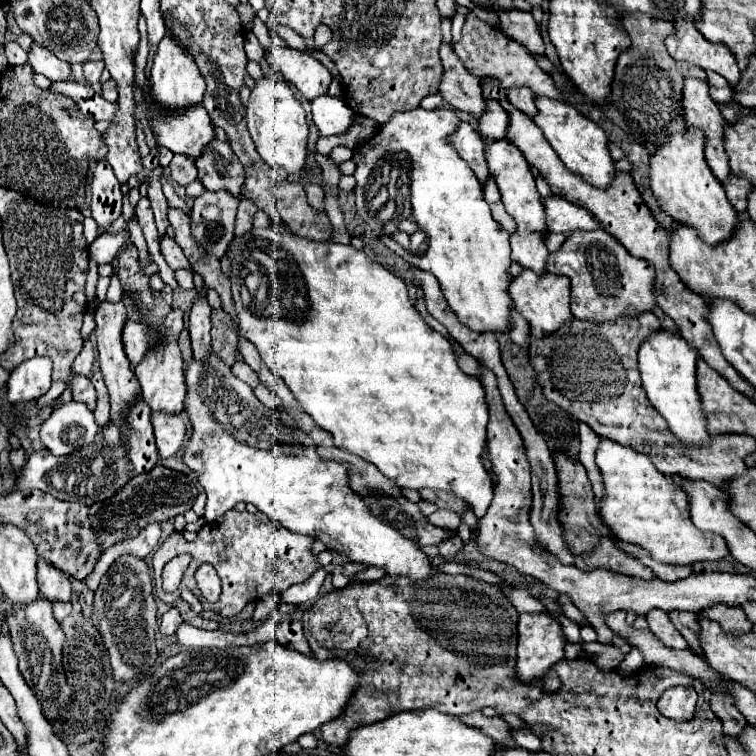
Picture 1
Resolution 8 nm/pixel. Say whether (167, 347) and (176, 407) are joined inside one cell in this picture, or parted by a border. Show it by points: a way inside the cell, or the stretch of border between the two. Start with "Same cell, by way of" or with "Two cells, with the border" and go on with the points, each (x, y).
Same cell, by way of (168, 378)

